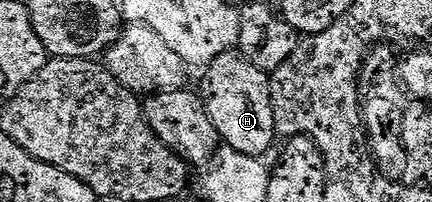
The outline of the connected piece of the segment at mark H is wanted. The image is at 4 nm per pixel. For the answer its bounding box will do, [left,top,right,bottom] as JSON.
[199,51,278,157]

